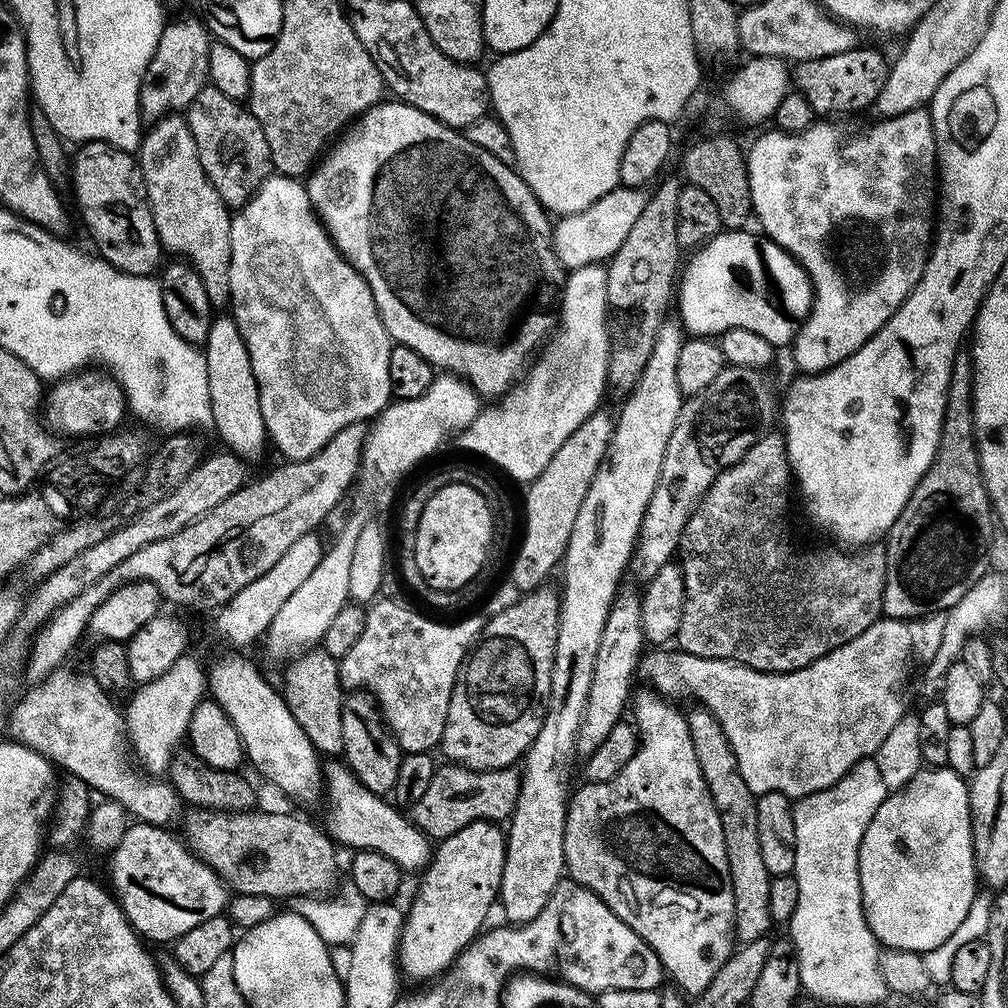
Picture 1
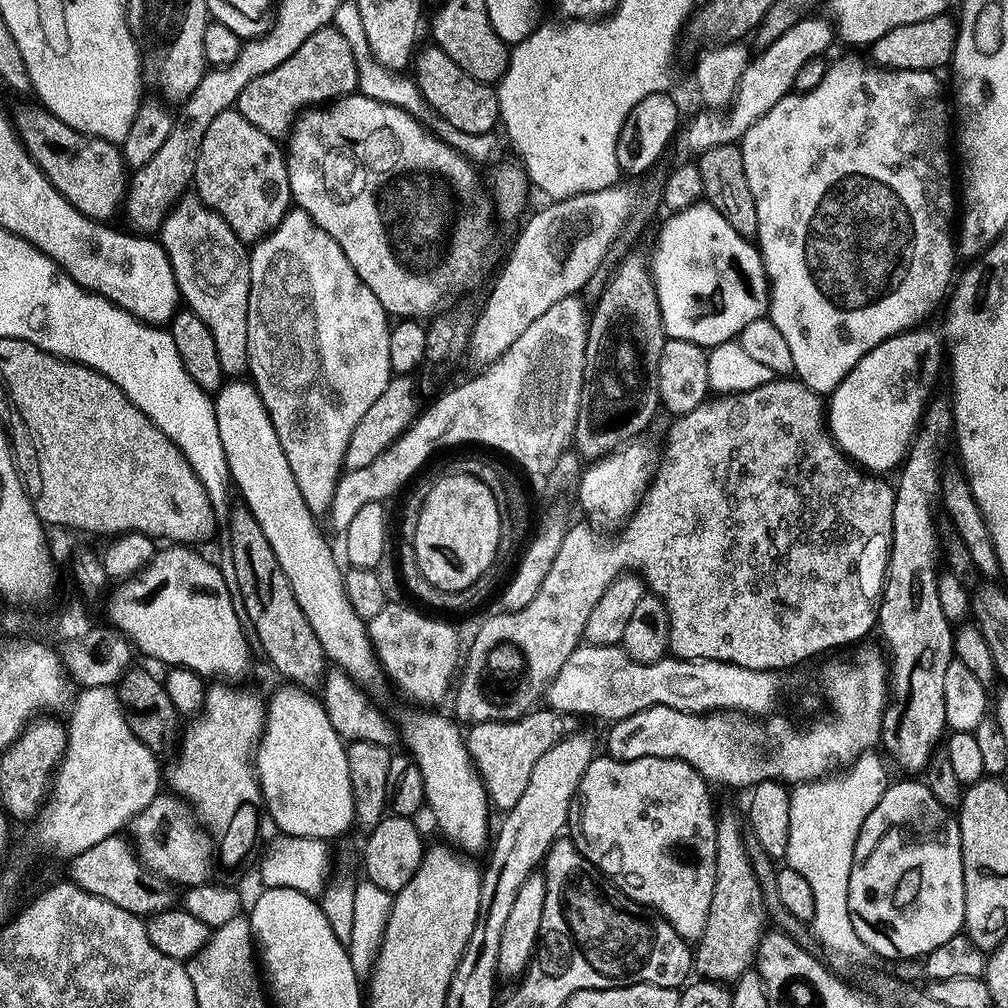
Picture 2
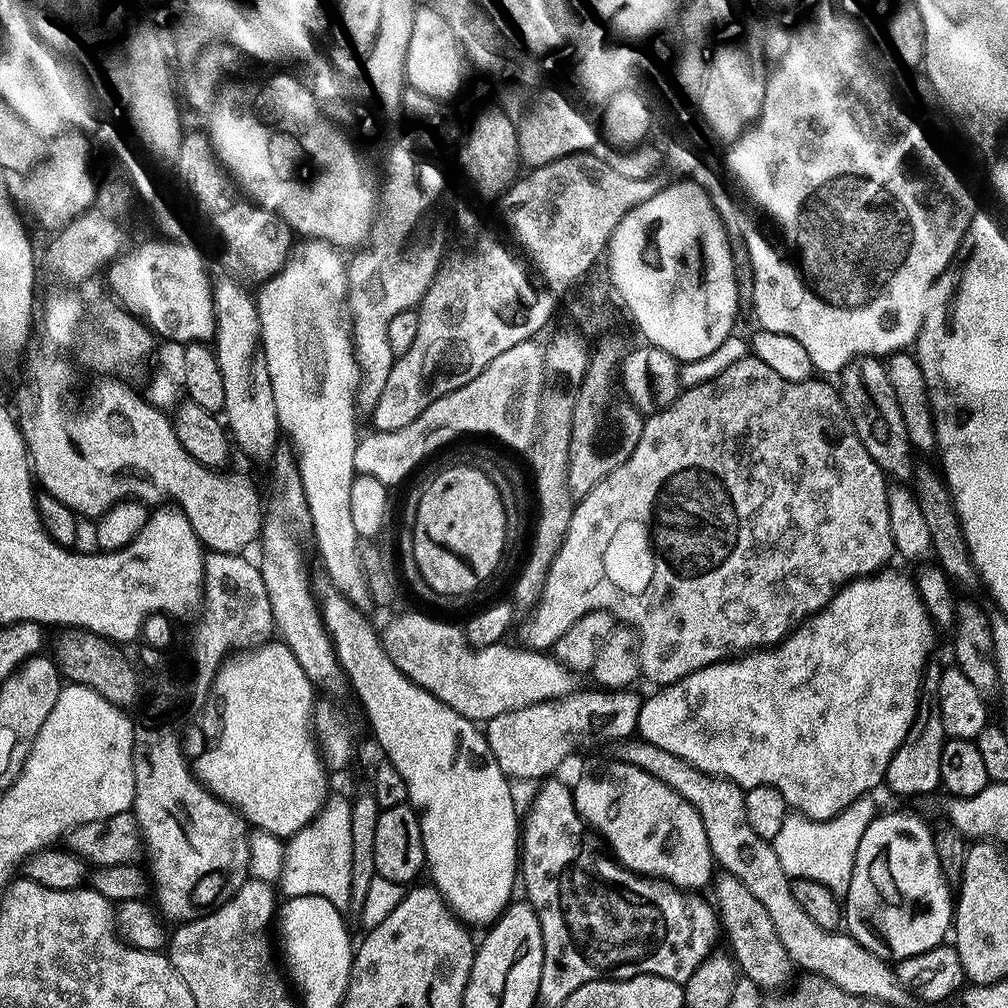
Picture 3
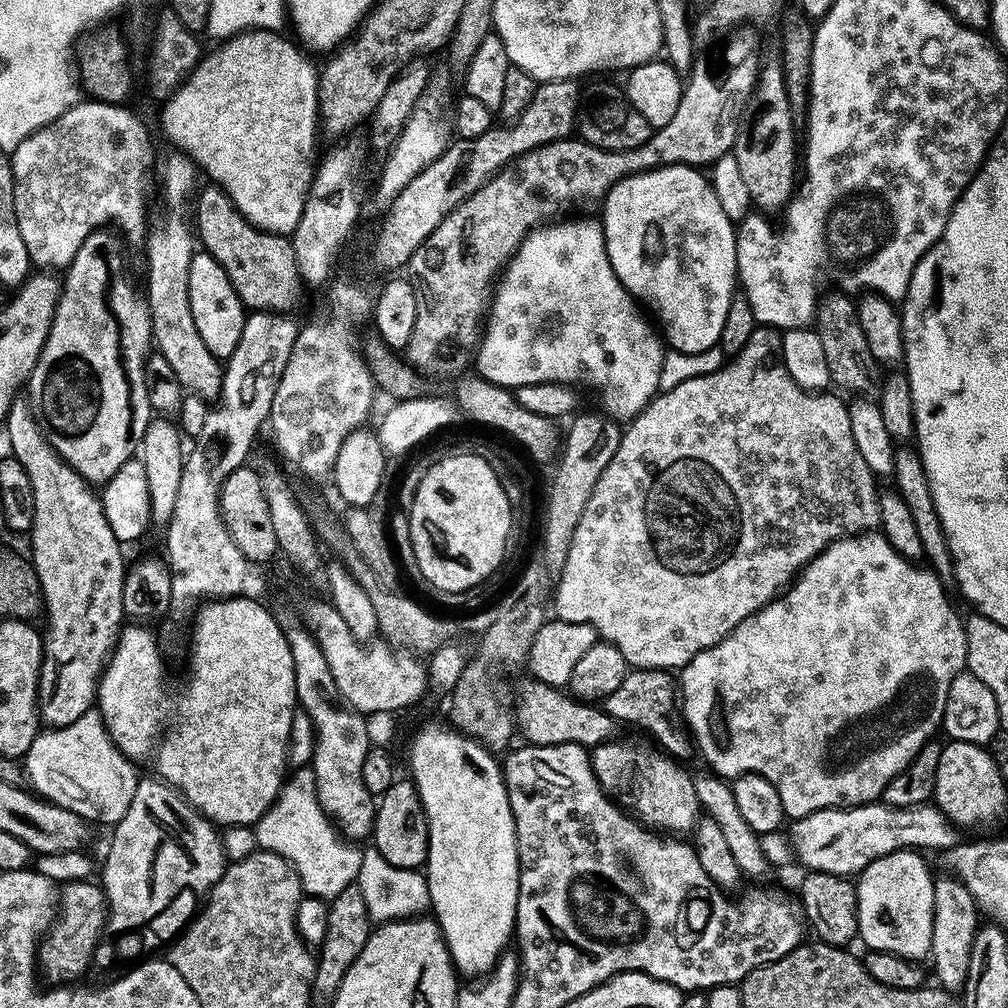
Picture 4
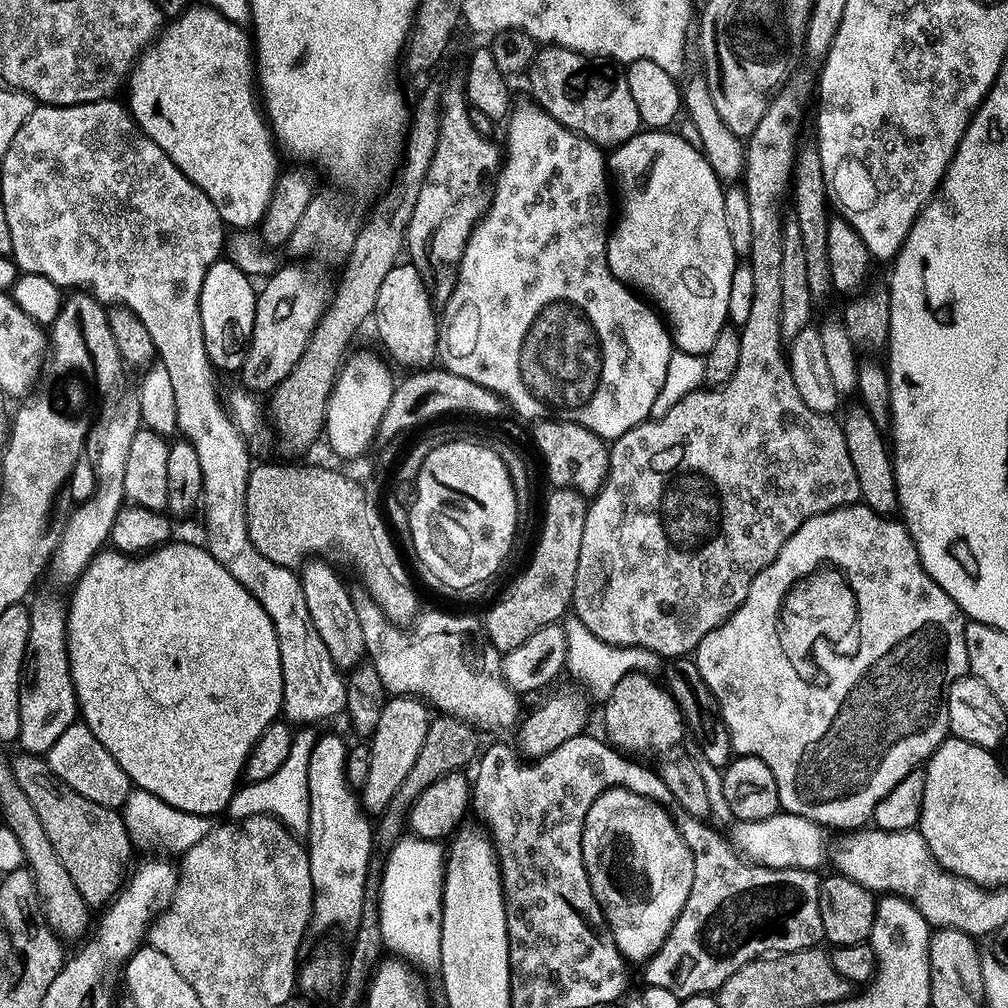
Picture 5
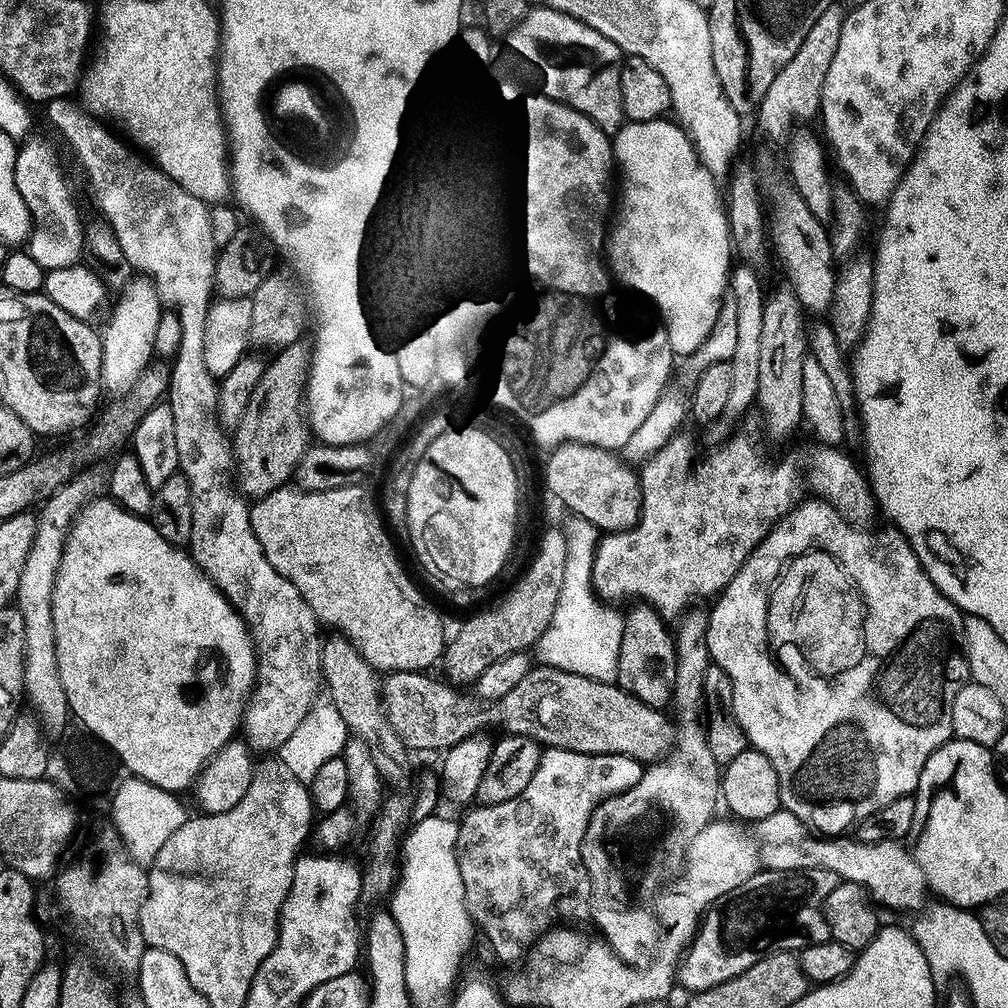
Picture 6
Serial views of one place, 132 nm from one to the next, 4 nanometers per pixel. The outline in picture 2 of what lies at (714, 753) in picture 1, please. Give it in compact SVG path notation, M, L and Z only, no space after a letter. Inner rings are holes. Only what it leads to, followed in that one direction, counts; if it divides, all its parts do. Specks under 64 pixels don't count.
M732 812L719 813L716 822L714 898L710 900L710 914L693 953L693 967L697 975L723 984L733 983L753 967L757 947L770 924L766 892L756 876L750 851L744 845L744 834L746 838L746 828L741 817L739 820Z

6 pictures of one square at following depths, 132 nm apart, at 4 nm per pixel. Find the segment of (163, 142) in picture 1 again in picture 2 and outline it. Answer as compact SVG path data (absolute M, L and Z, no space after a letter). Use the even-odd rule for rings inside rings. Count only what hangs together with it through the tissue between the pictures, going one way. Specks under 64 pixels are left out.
M184 194L167 211L158 231L158 239L166 250L170 266L174 270L176 285L181 301L206 324L214 338L218 360L223 375L228 378L240 378L248 372L248 294L250 292L250 248L245 241L239 240L226 226L220 215L200 201L195 194Z

